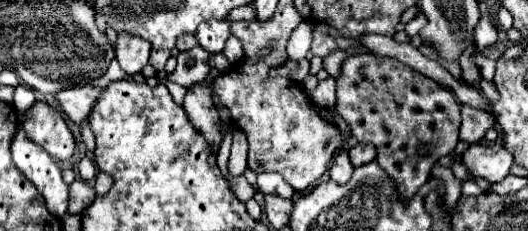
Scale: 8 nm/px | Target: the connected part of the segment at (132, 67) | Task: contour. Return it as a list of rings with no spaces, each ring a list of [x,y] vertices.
[[[128,33],[118,35],[116,59],[128,75],[138,75],[142,71],[142,67],[148,63],[148,57],[150,57],[150,43],[148,41],[128,35]]]

